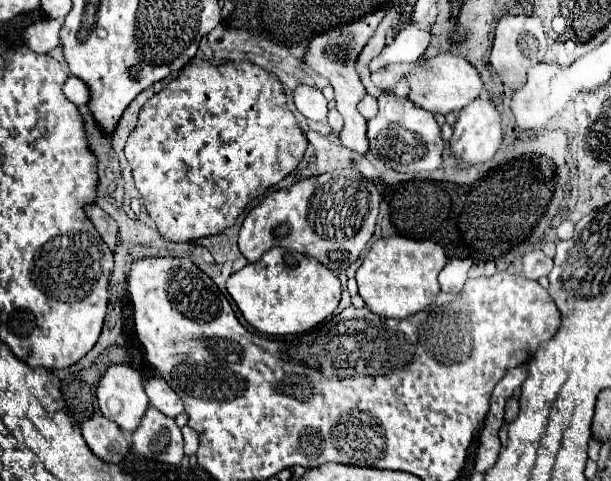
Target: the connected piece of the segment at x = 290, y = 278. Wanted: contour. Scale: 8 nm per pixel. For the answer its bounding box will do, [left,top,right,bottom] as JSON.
[228,248,340,336]

